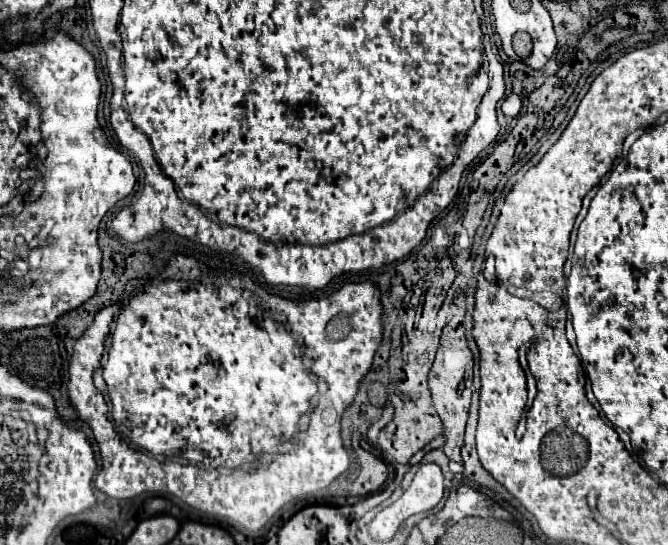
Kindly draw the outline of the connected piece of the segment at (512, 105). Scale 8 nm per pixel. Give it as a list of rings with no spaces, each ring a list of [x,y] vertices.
[[[511,93],[511,95],[503,101],[501,111],[503,111],[503,115],[507,115],[507,117],[517,117],[519,111],[521,111],[521,97],[515,95],[515,93]]]

